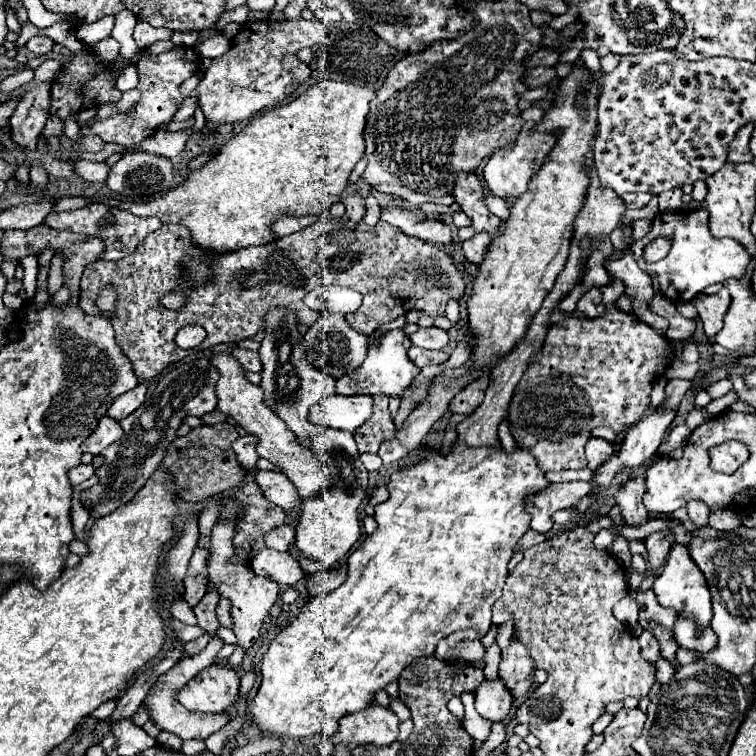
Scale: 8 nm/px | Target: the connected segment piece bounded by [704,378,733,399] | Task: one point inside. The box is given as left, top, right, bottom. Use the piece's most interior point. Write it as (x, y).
(718, 389)

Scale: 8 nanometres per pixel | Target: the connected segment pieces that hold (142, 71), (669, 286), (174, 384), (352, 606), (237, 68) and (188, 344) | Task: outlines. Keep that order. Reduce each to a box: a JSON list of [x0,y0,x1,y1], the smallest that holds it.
[[81,46,199,146],[631,208,751,302],[81,358,219,516],[251,442,549,740],[195,18,330,134],[176,324,206,349]]

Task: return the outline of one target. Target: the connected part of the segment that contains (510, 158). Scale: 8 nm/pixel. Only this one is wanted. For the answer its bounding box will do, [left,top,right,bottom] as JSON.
[483,122,555,198]

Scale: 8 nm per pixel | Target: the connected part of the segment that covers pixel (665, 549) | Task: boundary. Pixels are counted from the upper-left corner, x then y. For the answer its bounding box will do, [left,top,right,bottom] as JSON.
[645,530,675,572]

